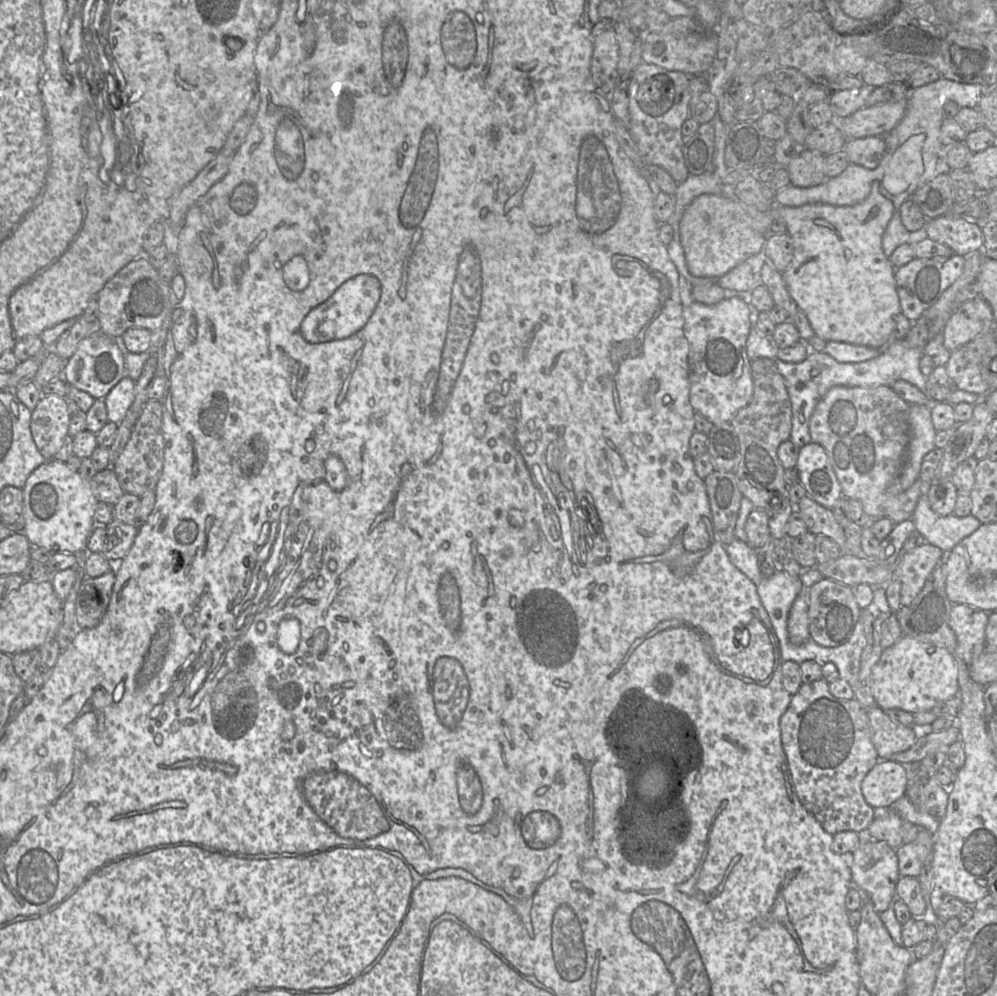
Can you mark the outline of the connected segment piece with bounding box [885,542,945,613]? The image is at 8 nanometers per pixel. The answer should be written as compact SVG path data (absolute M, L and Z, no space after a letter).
M927 542L901 554L885 585L886 598L894 613L912 603L929 574L944 559L944 552Z

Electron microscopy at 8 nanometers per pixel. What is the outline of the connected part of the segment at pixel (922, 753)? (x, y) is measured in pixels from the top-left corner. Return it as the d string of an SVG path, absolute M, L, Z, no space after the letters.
M957 724L940 732L931 732L918 737L912 747L893 755L891 760L901 764L921 762L927 755L939 750L946 750L947 755L947 749L956 741L960 741L960 730Z

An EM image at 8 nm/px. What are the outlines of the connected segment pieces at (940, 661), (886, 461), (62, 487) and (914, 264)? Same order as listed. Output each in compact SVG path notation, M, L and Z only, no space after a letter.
M902 635L892 646L883 649L878 662L872 667L872 695L875 705L883 710L901 709L911 714L931 711L938 703L959 695L958 671L953 655L943 646Z
M834 386L820 399L811 415L809 431L812 442L825 449L841 485L842 496L858 500L867 519L889 518L895 524L911 519L920 496L928 492L930 484L924 484L918 478L911 487L898 495L886 493L887 486L898 475L905 462L910 442L910 406L890 386Z
M56 459L46 460L26 480L23 490L23 515L26 535L32 547L42 547L53 553L78 554L87 550L87 542L94 528L94 512L98 503L91 487L91 481L71 470L66 463Z
M953 254L950 257L915 257L909 263L896 268L895 281L901 312L909 320L916 321L961 276L964 265L965 257Z

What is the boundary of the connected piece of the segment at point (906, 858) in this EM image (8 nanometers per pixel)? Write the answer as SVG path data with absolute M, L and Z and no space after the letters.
M919 828L917 838L896 849L898 869L901 877L918 878L926 860L931 856L934 837L925 828Z

